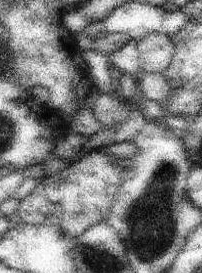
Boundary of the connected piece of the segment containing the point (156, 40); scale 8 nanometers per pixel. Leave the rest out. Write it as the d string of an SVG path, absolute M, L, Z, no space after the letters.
M150 32L142 40L137 41L142 61L142 73L158 74L170 66L175 54L172 37L164 32Z

